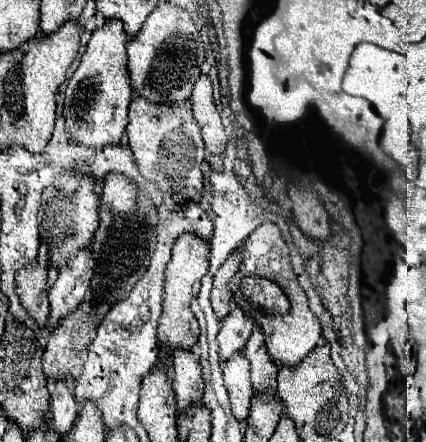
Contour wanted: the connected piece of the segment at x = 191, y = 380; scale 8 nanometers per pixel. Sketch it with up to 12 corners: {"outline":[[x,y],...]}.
{"outline":[[174,348],[178,412],[204,394],[202,368],[194,352]]}

